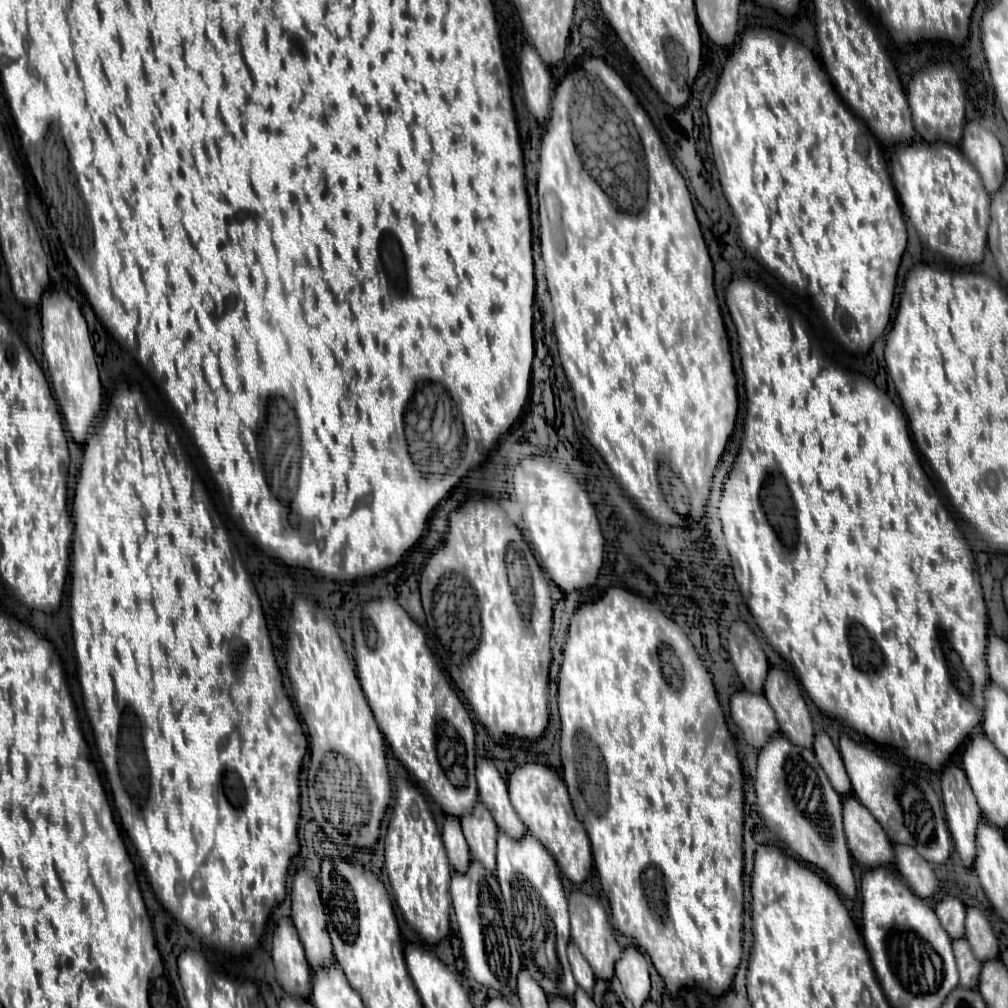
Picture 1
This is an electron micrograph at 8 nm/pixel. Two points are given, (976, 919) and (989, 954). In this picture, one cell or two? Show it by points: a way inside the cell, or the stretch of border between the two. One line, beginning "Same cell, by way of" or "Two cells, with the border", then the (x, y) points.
Same cell, by way of (987, 949)

